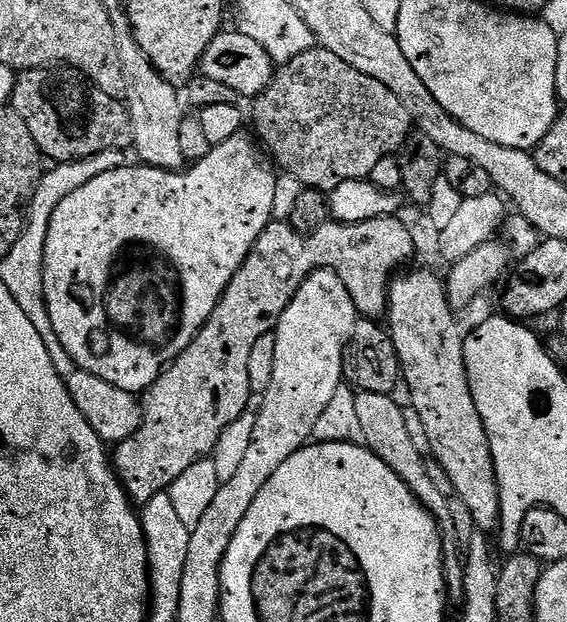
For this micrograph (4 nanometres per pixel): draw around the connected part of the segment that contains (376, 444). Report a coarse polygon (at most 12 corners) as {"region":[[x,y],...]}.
{"region":[[357,391],[363,444],[437,520],[448,596],[465,594],[459,528],[393,395]]}

